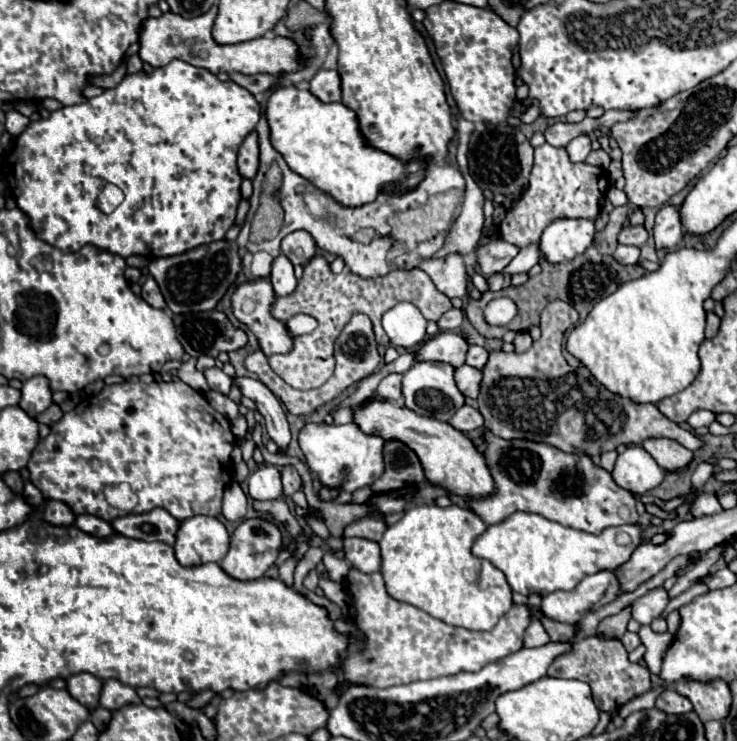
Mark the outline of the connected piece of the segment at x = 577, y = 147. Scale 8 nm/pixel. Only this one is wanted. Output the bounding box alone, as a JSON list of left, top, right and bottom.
[566,134,592,162]

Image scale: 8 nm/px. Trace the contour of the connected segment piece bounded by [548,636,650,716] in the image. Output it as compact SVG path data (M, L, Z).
M588 636L578 642L574 642L572 650L560 658L556 658L550 668L548 676L554 678L576 678L582 682L588 682L592 688L594 702L600 712L616 714L628 700L642 696L650 690L650 672L646 666L632 664L628 660L628 652L624 650L620 640L608 640L600 636Z

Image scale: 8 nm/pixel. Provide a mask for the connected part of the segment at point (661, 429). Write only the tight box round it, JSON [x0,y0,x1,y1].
[478,300,702,456]

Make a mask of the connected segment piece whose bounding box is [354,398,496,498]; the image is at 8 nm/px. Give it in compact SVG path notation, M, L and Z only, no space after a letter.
M380 398L374 402L368 402L368 404L356 406L354 416L356 416L354 422L364 432L376 434L384 440L400 440L400 442L408 444L418 454L418 458L424 466L426 478L432 484L438 484L440 488L444 488L446 492L456 494L456 496L470 496L470 498L484 498L484 496L496 492L494 480L490 476L484 456L476 450L476 446L460 430L452 428L448 422L420 416L408 408L400 408L400 406L392 404L390 400L382 402Z

